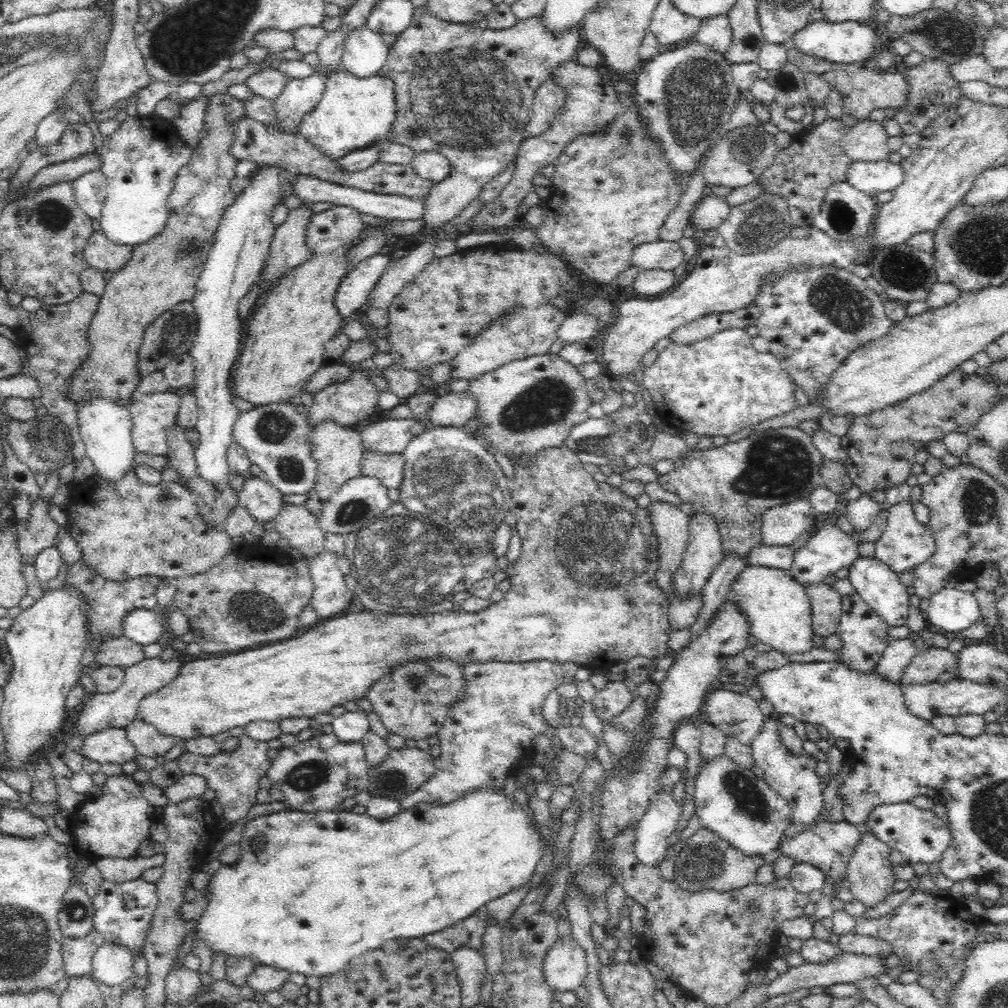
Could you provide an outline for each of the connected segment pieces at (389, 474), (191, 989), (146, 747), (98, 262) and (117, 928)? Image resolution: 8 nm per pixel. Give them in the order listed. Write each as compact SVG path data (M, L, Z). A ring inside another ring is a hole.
M372 449L363 452L362 475L377 478L386 488L399 488L403 481L404 457L402 453L378 453Z
M185 966L174 967L165 980L168 1004L184 1003L200 993L200 972Z
M135 719L125 730L138 756L150 756L156 759L180 742L176 737L163 736L154 726L141 719Z
M94 231L83 254L88 266L102 272L113 272L121 269L132 258L133 248L113 244L101 231Z
M141 877L121 883L102 880L91 897L95 910L93 928L100 932L104 942L122 945L132 950L134 956L142 955L158 900L155 883L144 881Z

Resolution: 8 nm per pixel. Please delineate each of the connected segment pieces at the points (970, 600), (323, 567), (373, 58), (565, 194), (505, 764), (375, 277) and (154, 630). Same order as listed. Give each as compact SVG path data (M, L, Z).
M943 587L929 600L927 624L935 632L960 633L982 618L973 594L956 587Z
M324 550L309 561L308 570L314 584L311 605L319 622L333 619L355 607L354 592L346 587L336 558L334 553Z
M368 27L350 29L344 40L341 69L358 78L376 75L387 61L389 45Z
M629 79L614 82L613 87L617 94L617 104L615 119L612 120L609 128L604 133L578 136L578 138L568 144L568 147L560 153L558 159L552 163L555 167L554 177L552 177L552 185L550 187L552 194L544 203L543 210L545 214L543 221L540 226L536 227L535 236L540 239L540 242L542 242L545 247L549 248L551 253L565 259L574 270L580 270L585 274L585 277L588 276L600 285L614 283L621 272L632 267L631 254L634 248L638 248L638 246L642 244L660 240L658 235L659 230L664 222L666 222L668 214L678 206L680 197L684 192L683 188L686 186L686 181L684 181L682 177L676 177L676 175L672 173L668 162L662 161L660 145L656 145L656 141L652 141L652 139L648 137L648 133L646 133L646 129L644 129L644 125L642 125L640 113L638 113L636 96L634 97L634 89L632 89L632 86L634 86L634 84L632 84Z
M548 660L489 661L465 665L462 671L465 682L463 691L459 699L449 708L448 718L444 720L437 734L441 754L435 758L435 773L414 792L408 793L399 801L401 810L408 810L420 802L450 804L476 788L500 792L508 776L519 774L523 761L532 759L542 763L541 757L533 750L532 738L544 735L548 731L549 726L542 715L543 702L551 690L567 681L560 665Z
M382 253L369 256L340 281L335 294L335 305L345 321L351 319L354 312L366 302L370 291L391 263L390 258Z
M155 609L130 612L123 621L123 637L142 647L160 643L168 633L164 616Z

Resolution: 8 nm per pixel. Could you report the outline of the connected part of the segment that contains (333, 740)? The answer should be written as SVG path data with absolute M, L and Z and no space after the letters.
M326 730L320 734L315 734L310 739L298 741L289 748L280 748L278 757L271 761L267 777L271 780L272 786L282 790L284 794L284 804L290 810L300 812L320 812L343 810L342 803L346 798L354 797L362 790L367 790L370 784L367 770L369 769L365 759L365 750L361 741L352 743L340 742L332 731Z

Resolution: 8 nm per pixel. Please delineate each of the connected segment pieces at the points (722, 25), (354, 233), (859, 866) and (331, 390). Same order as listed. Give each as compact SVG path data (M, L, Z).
M720 15L702 19L693 40L711 46L716 52L724 55L731 45L733 32L728 15Z
M334 205L320 213L313 213L306 228L306 245L310 250L319 242L328 239L341 239L344 244L357 243L365 231L360 213L349 206Z
M872 831L865 832L858 841L847 867L848 891L847 897L855 898L866 906L872 908L884 900L894 890L894 865L889 860L890 847L882 842Z
M353 371L353 376L342 383L333 383L326 386L326 389L316 392L313 403L308 408L306 415L309 425L312 427L331 420L342 428L352 427L360 420L368 418L377 410L378 390L365 372Z

